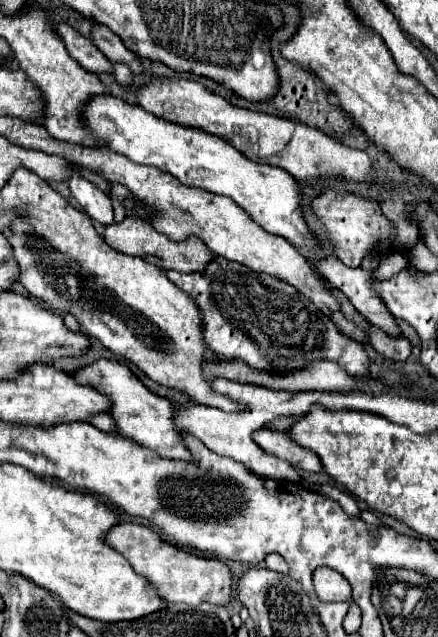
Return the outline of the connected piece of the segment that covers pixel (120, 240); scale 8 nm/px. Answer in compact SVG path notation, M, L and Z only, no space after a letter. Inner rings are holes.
M126 217L122 223L110 223L108 227L104 227L104 241L120 253L138 255L160 269L174 269L182 273L202 271L204 265L214 259L214 255L208 251L208 247L204 247L204 243L200 243L200 239L186 239L184 243L172 243L172 239L158 233L146 219L140 217Z

